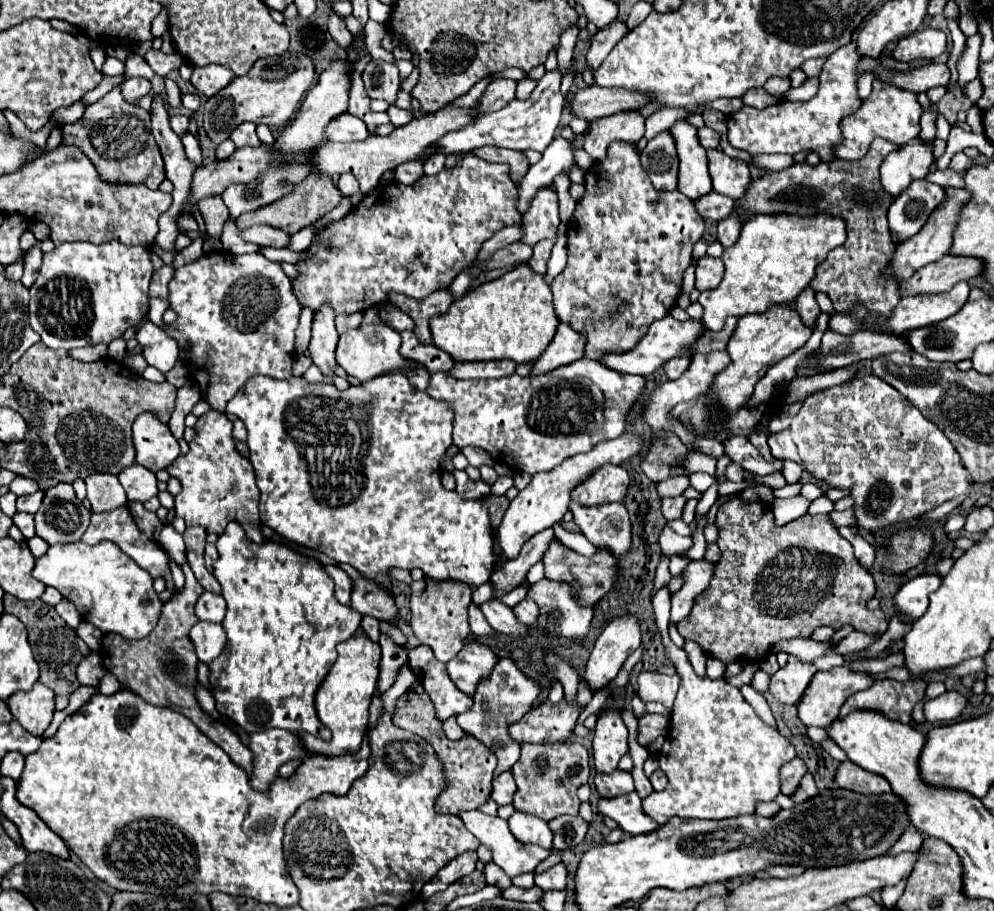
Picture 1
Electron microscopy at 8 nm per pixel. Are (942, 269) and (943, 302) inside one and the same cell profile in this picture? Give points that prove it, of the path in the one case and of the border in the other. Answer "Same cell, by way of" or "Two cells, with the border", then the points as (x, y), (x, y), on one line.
Two cells, with the border (901, 298), (914, 295), (945, 293), (950, 291), (956, 283), (967, 281)

